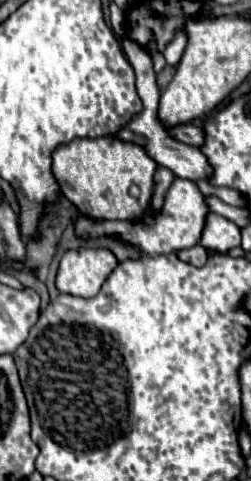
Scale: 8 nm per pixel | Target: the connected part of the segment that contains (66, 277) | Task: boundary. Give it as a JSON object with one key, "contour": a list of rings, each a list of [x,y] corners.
{"contour":[[[105,248],[69,250],[61,258],[55,286],[63,294],[93,298],[115,266],[115,256]]]}

